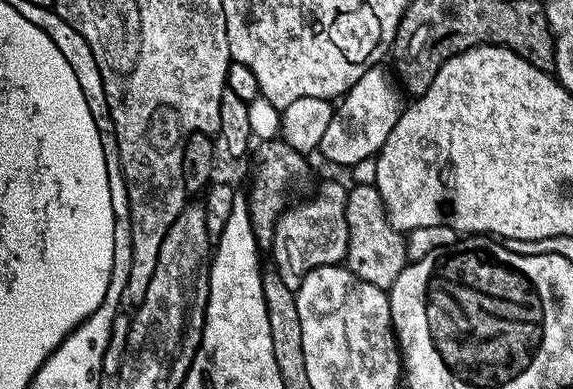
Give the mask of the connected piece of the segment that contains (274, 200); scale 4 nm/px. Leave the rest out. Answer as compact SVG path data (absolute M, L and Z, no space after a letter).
M280 137L259 143L254 147L256 168L252 171L252 188L246 192L246 198L250 225L254 225L254 237L260 248L268 249L273 246L276 237L276 223L289 206L288 194L291 191L311 192L314 182L312 183L312 167L307 163L308 159L304 153L296 152Z

